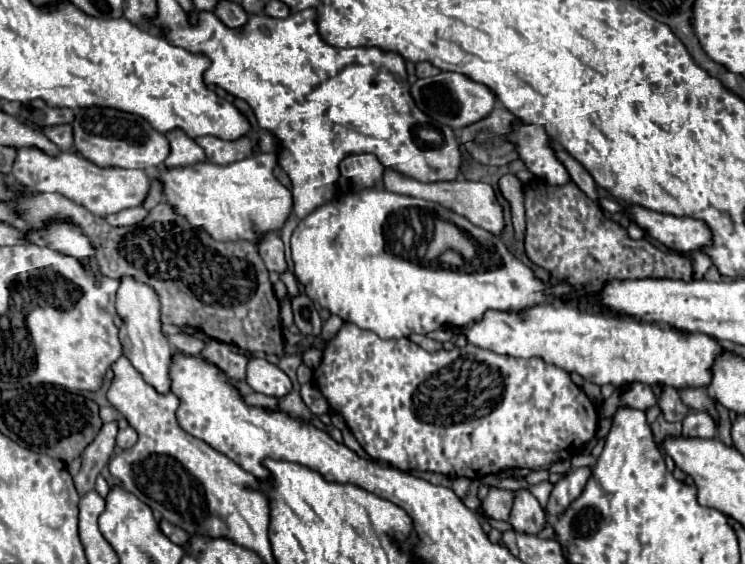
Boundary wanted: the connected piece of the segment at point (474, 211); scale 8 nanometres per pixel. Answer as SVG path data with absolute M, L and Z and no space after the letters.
M386 170L384 172L384 188L386 190L394 190L396 194L406 194L406 196L416 196L416 198L424 198L430 202L438 202L440 206L446 206L448 210L454 210L460 216L466 216L474 226L480 226L488 232L492 232L494 236L500 236L504 232L504 208L496 198L496 192L490 184L486 182L470 182L470 180L456 180L456 182L418 182L412 178L406 178L394 170Z

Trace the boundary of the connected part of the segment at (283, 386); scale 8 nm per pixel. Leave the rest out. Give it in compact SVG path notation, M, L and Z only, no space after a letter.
M252 358L246 370L246 382L260 394L272 398L284 398L292 392L290 378L274 364L266 362L264 358Z

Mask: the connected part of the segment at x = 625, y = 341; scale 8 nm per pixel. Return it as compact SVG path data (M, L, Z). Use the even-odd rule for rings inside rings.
M550 304L536 306L528 312L510 314L510 312L486 312L484 320L464 328L468 342L492 350L504 356L520 356L520 358L542 358L548 364L554 364L566 372L578 372L584 380L594 382L598 386L614 384L624 386L632 382L642 382L648 386L672 386L676 390L684 388L706 388L712 382L712 362L724 354L724 348L710 336L698 332L680 332L676 328L636 322L630 318L618 318L608 314L590 314L580 312L568 304Z

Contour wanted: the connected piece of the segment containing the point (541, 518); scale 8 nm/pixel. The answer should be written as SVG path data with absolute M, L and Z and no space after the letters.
M528 490L516 492L516 500L510 512L510 524L516 532L522 534L540 534L548 526L540 502Z

